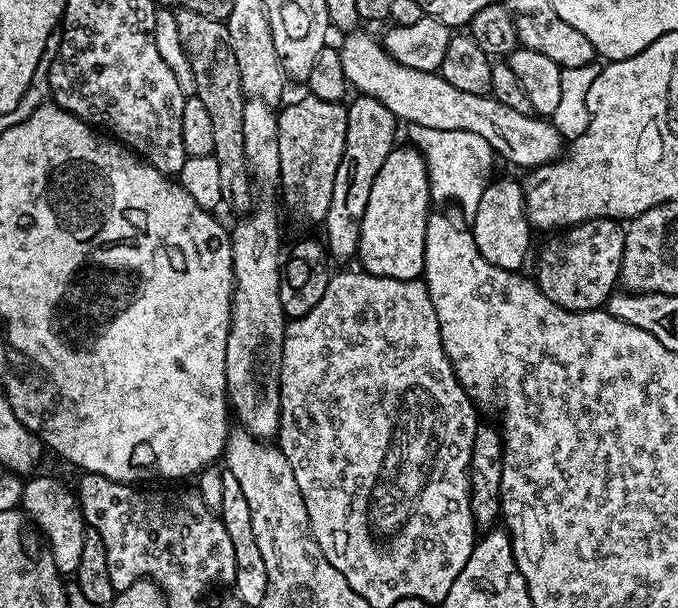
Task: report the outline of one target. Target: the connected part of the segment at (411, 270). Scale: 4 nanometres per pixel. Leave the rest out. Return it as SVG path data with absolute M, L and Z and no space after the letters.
M415 146L400 147L393 147L386 162L382 162L382 170L378 170L378 178L374 178L374 187L370 190L370 202L366 202L366 214L362 214L358 261L360 260L359 267L371 276L415 280L423 277L424 274L426 222L433 199L432 191L428 188L428 164L424 160L424 155Z

